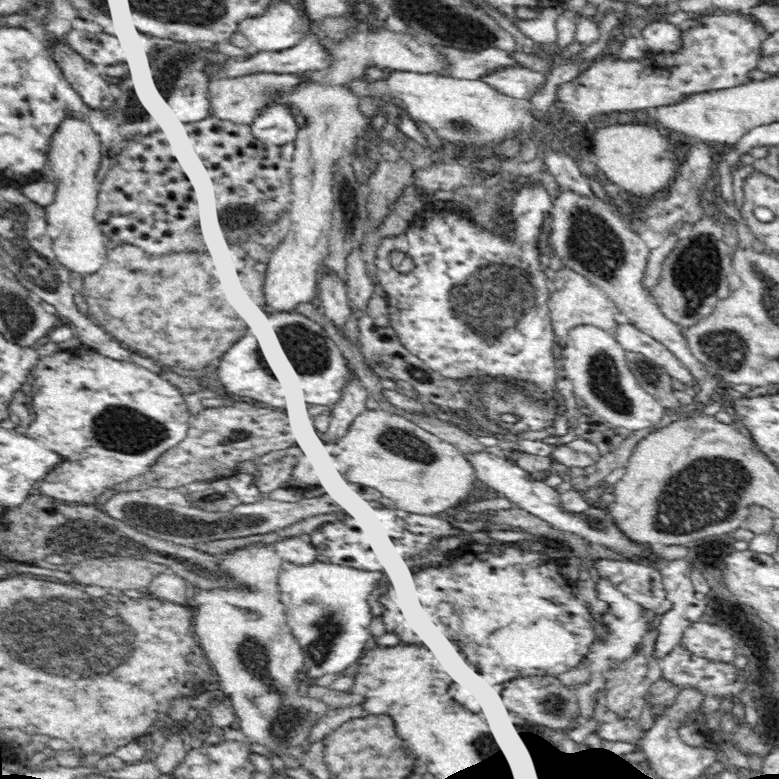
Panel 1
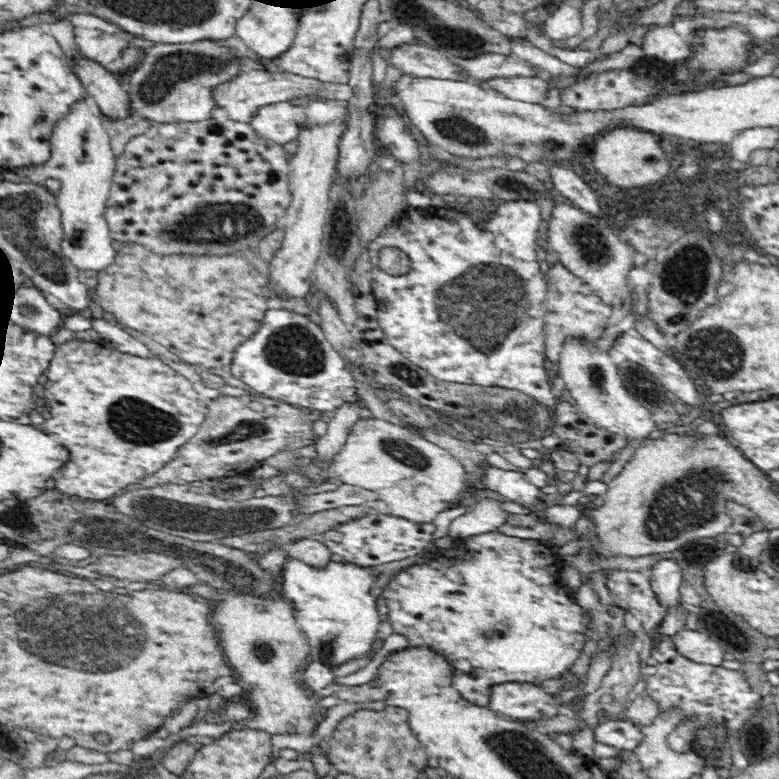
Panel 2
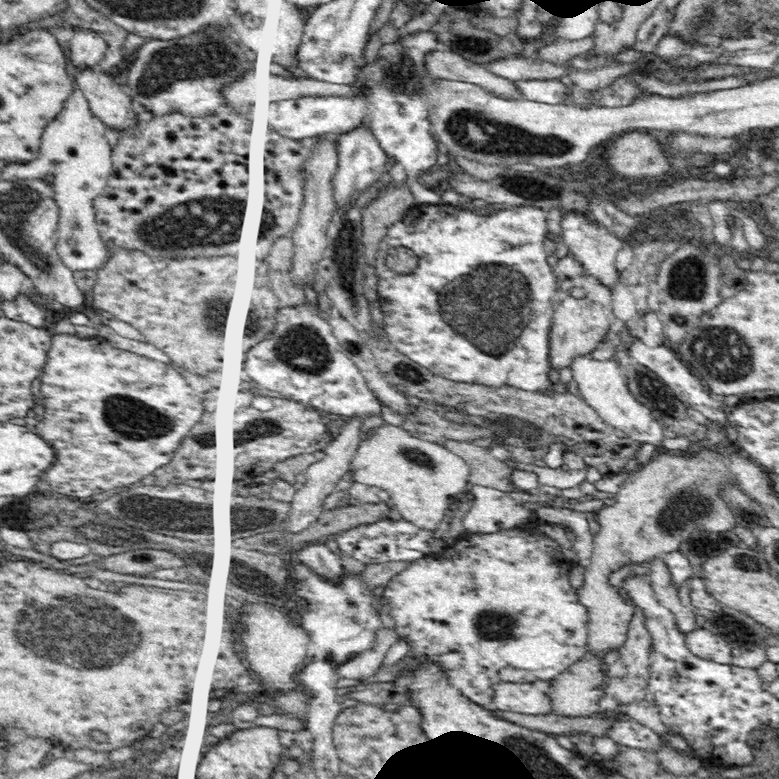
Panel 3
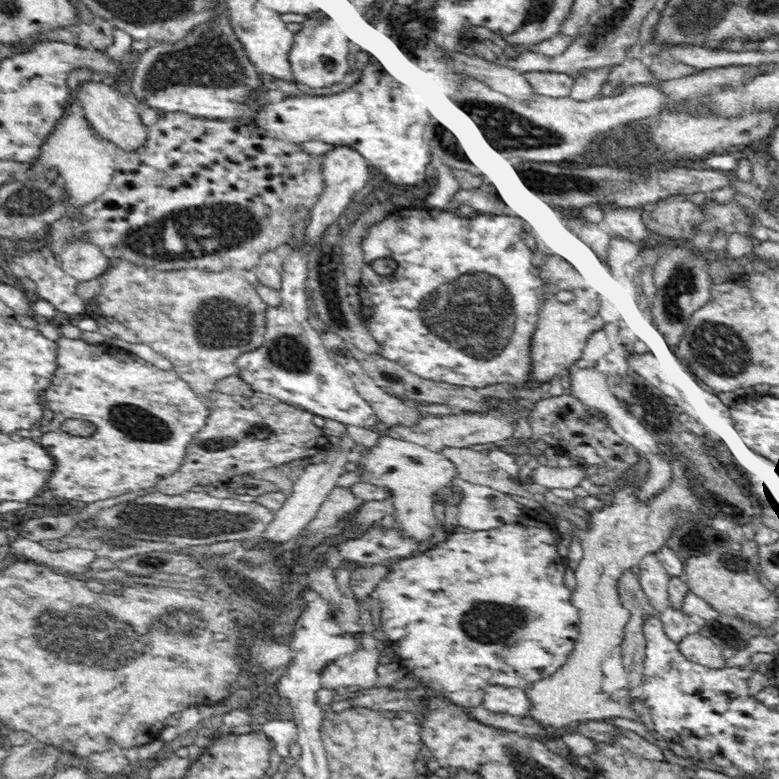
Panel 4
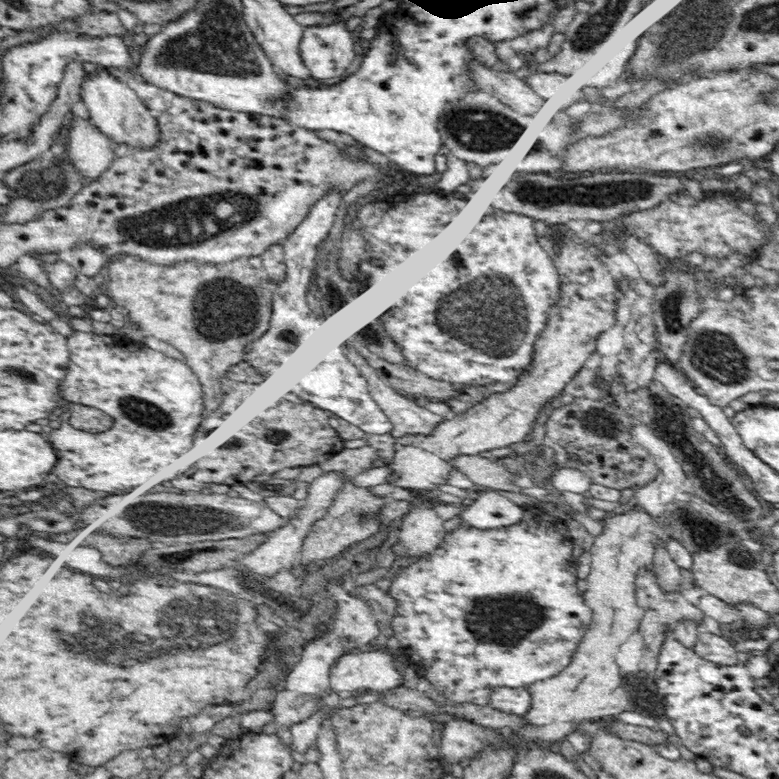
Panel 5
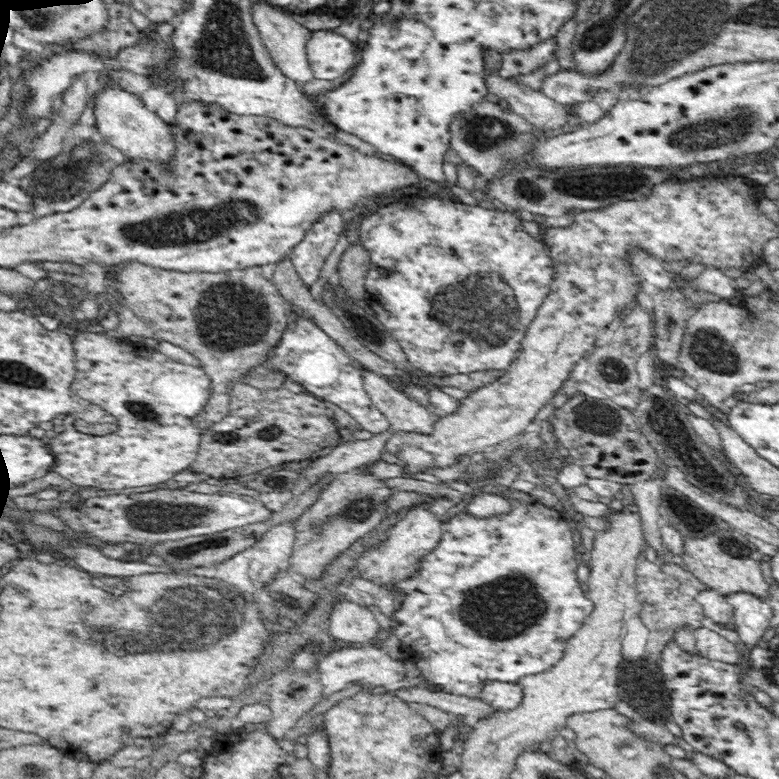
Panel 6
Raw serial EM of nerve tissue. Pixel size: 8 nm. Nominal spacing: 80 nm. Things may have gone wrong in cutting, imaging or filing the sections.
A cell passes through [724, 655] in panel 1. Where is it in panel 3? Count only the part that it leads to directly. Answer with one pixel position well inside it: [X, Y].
[701, 643]

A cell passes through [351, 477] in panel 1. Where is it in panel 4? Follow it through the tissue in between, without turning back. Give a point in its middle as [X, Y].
[414, 474]

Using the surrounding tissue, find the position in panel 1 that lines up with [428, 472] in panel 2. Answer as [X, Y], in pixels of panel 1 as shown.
[435, 468]

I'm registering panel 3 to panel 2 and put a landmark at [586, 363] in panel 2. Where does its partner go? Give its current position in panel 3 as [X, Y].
[593, 364]

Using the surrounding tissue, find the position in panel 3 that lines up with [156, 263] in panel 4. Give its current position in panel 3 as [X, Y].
[156, 255]

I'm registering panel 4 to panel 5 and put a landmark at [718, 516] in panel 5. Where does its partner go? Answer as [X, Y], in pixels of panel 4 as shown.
[707, 513]

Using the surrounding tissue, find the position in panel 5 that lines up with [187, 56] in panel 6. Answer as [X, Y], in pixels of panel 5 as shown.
[182, 51]

